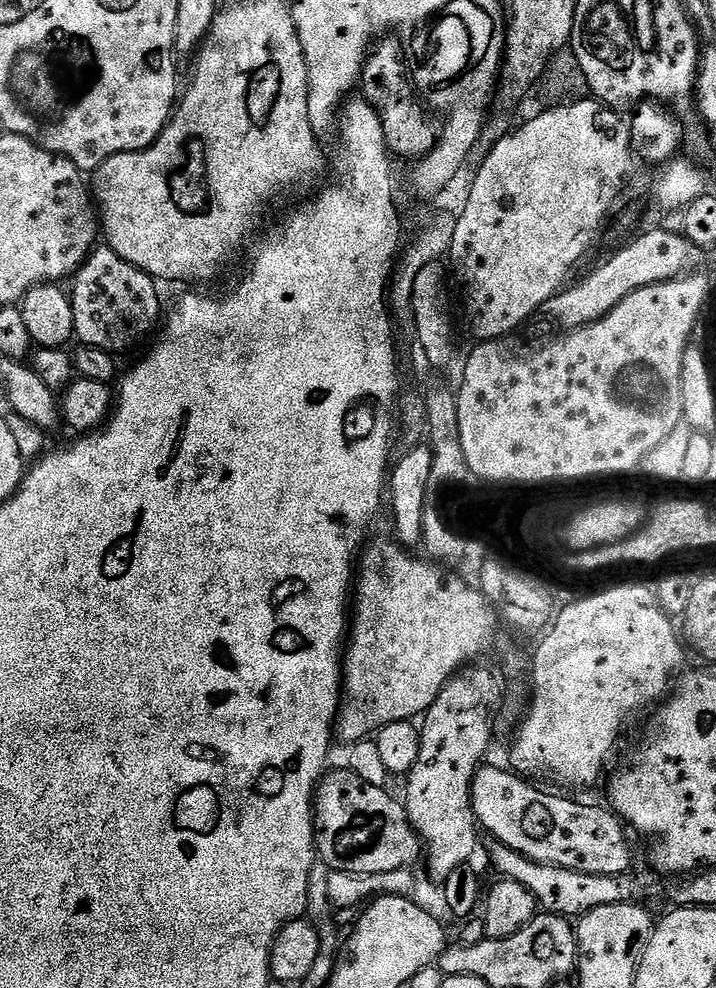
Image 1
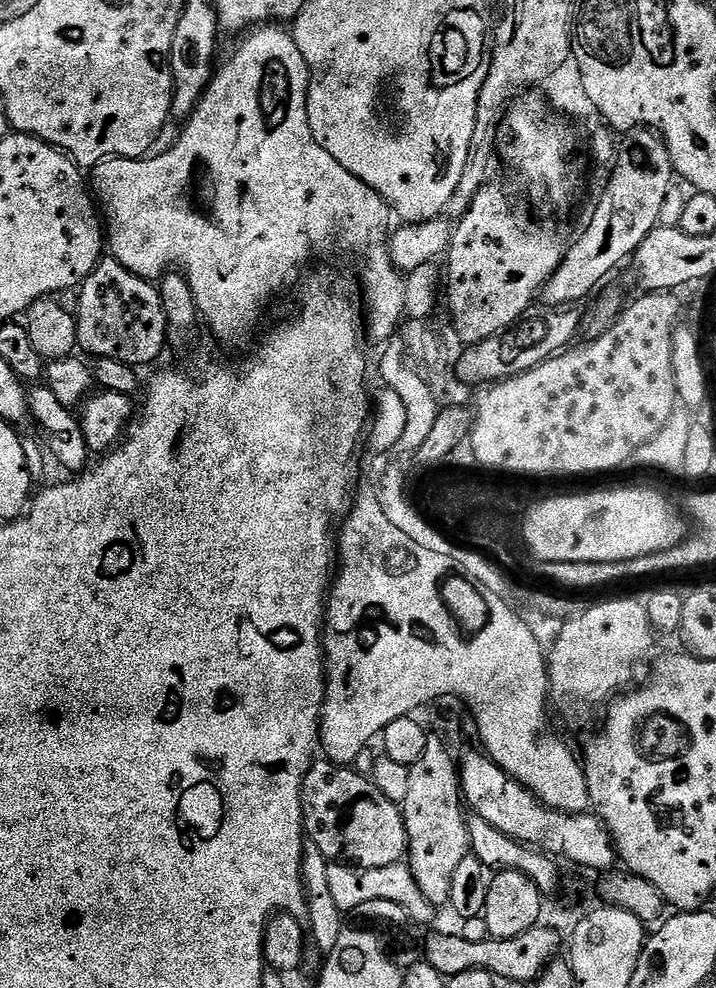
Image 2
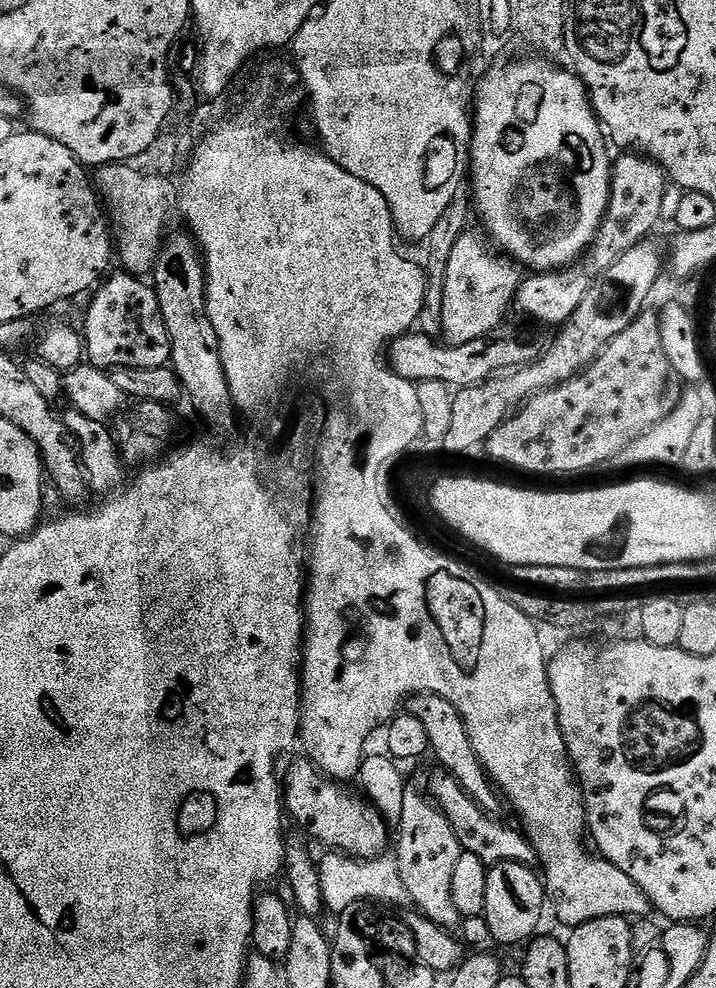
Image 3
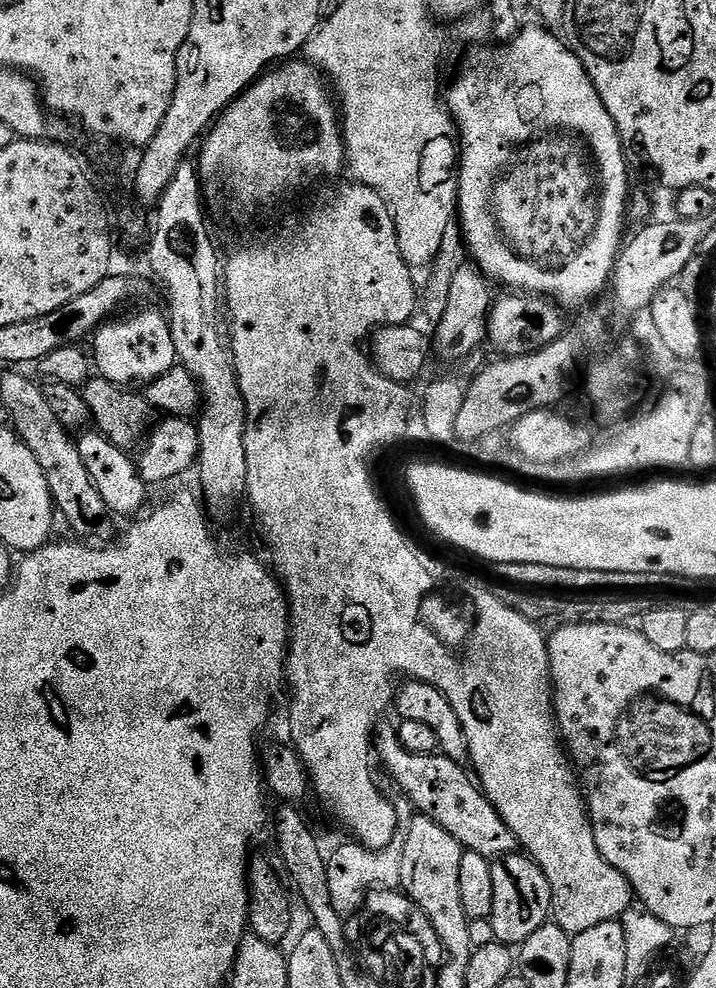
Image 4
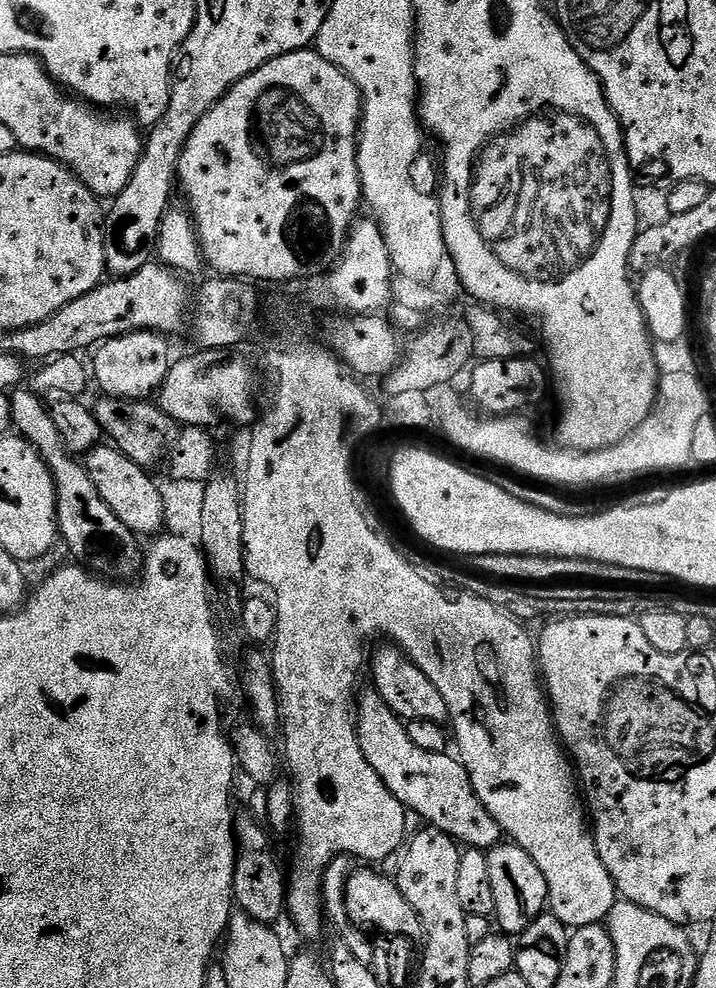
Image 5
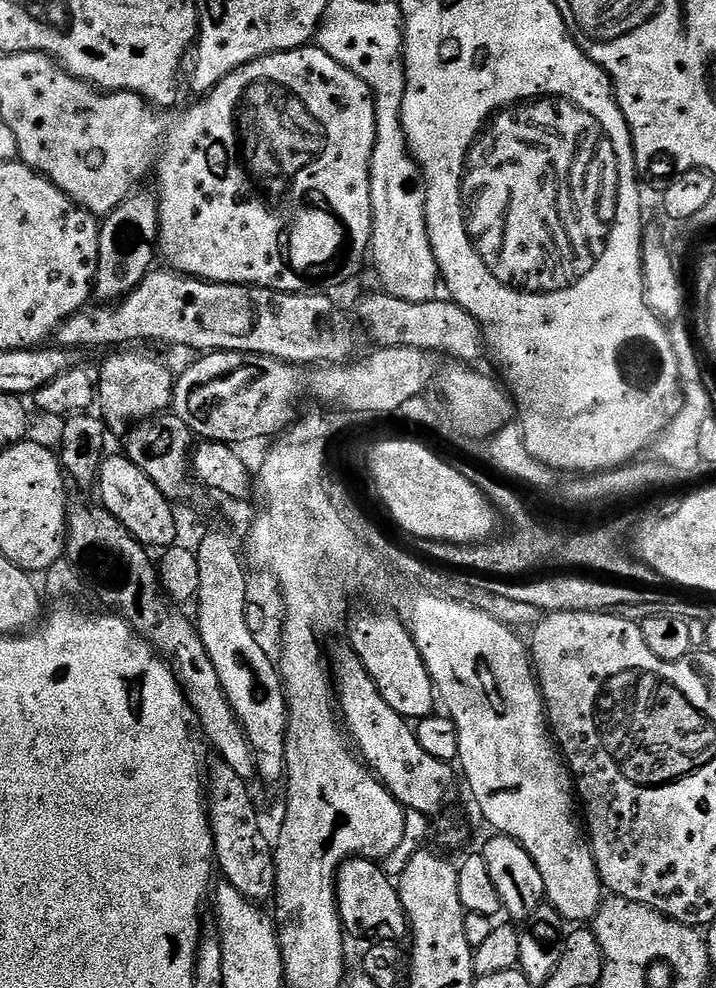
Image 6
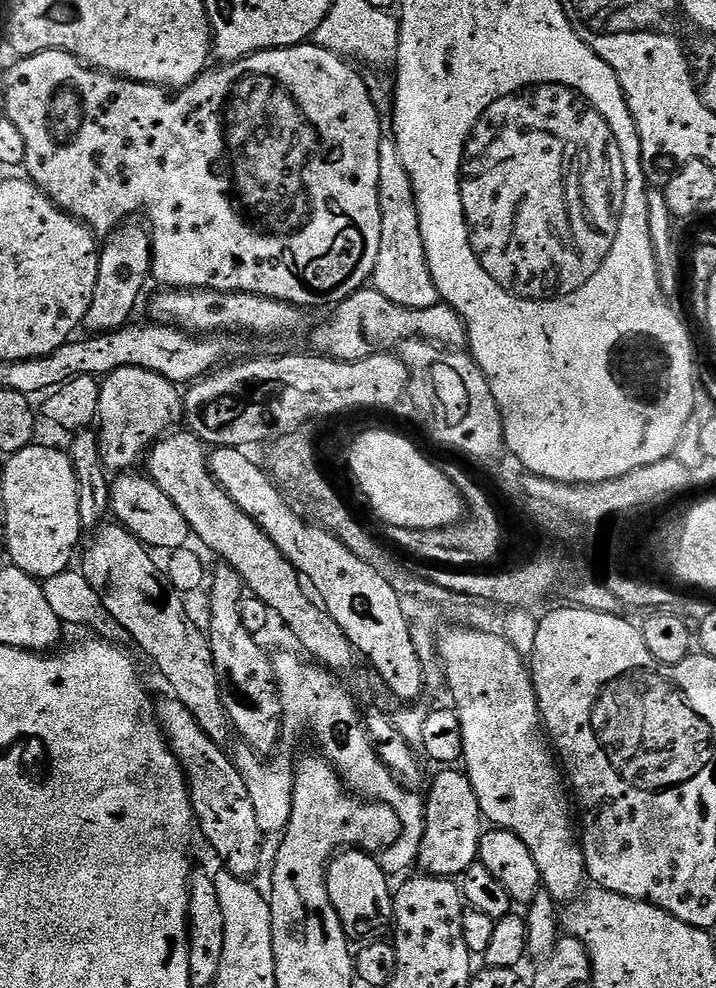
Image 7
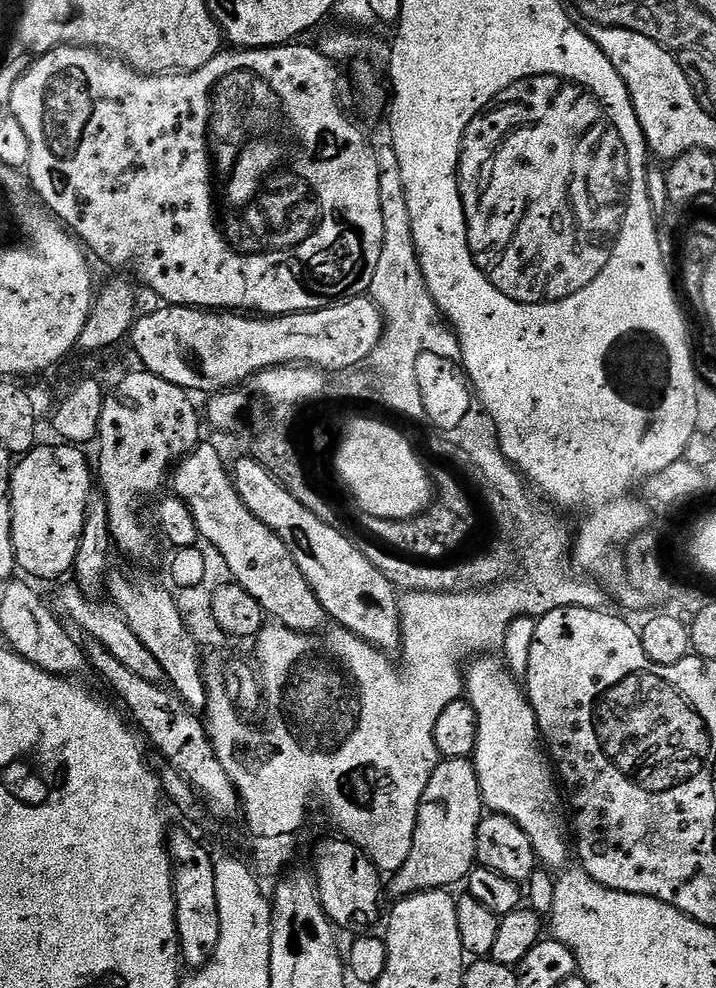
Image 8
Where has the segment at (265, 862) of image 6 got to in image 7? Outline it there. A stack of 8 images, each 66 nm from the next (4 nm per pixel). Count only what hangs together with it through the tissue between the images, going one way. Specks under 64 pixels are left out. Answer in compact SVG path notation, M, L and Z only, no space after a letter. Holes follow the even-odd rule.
M167 699L154 704L154 715L184 772L195 823L200 823L201 834L228 867L225 868L227 875L252 878L260 868L260 843L264 836L260 833L262 822L254 814L254 802L250 802L250 790L233 759L229 755L227 757L221 745L214 743L198 726L190 710L186 710L186 706L182 706L178 699Z

